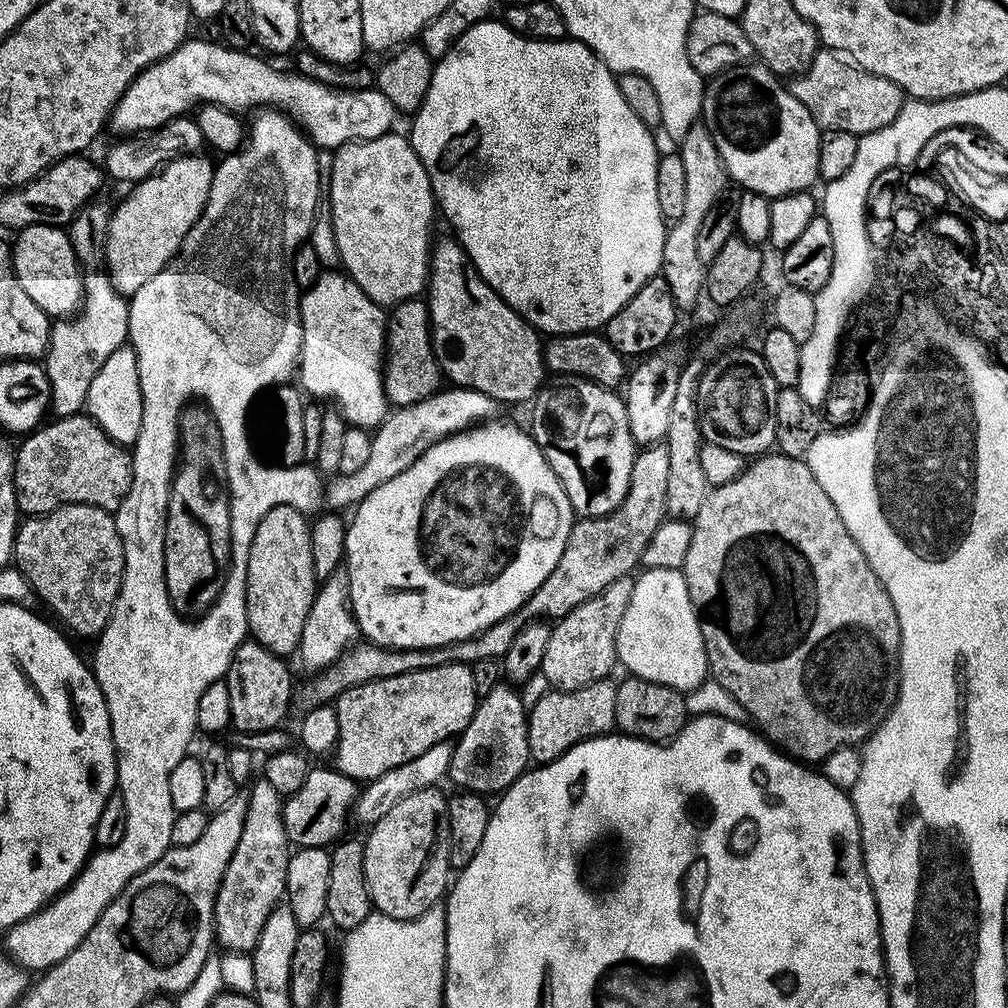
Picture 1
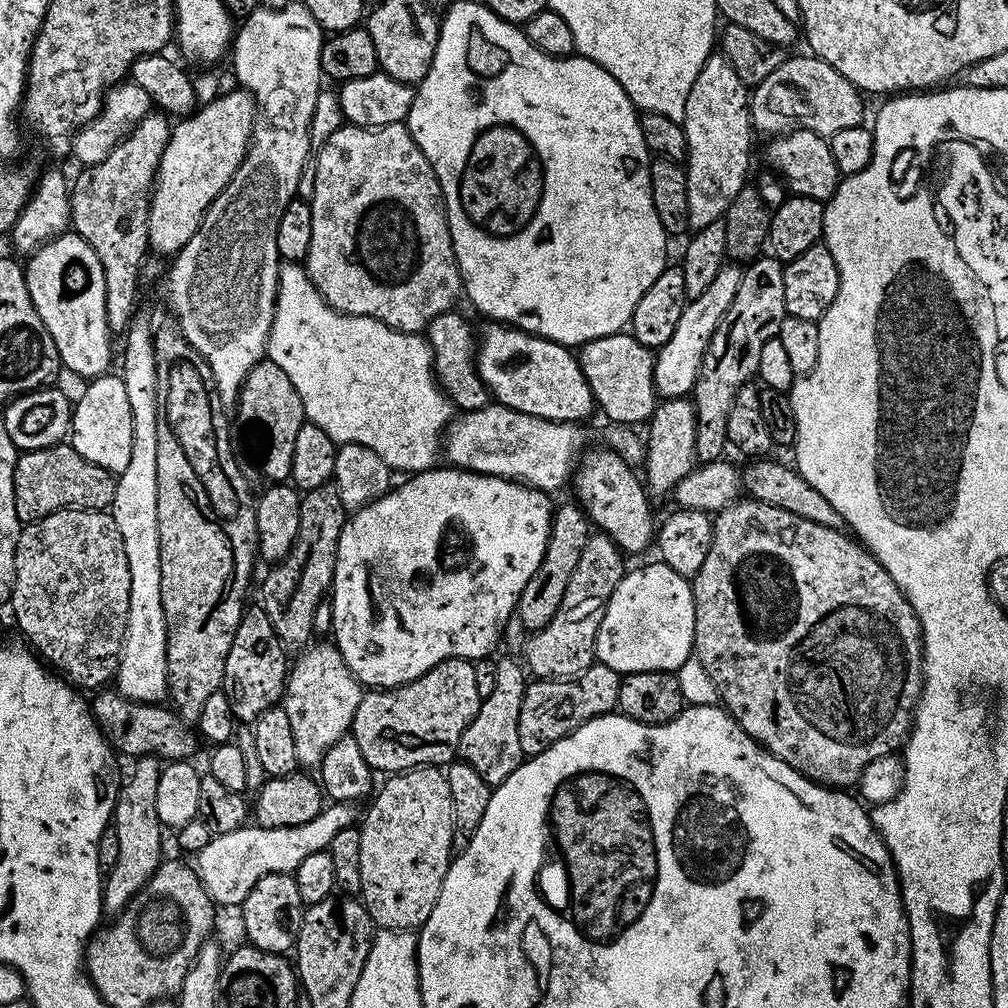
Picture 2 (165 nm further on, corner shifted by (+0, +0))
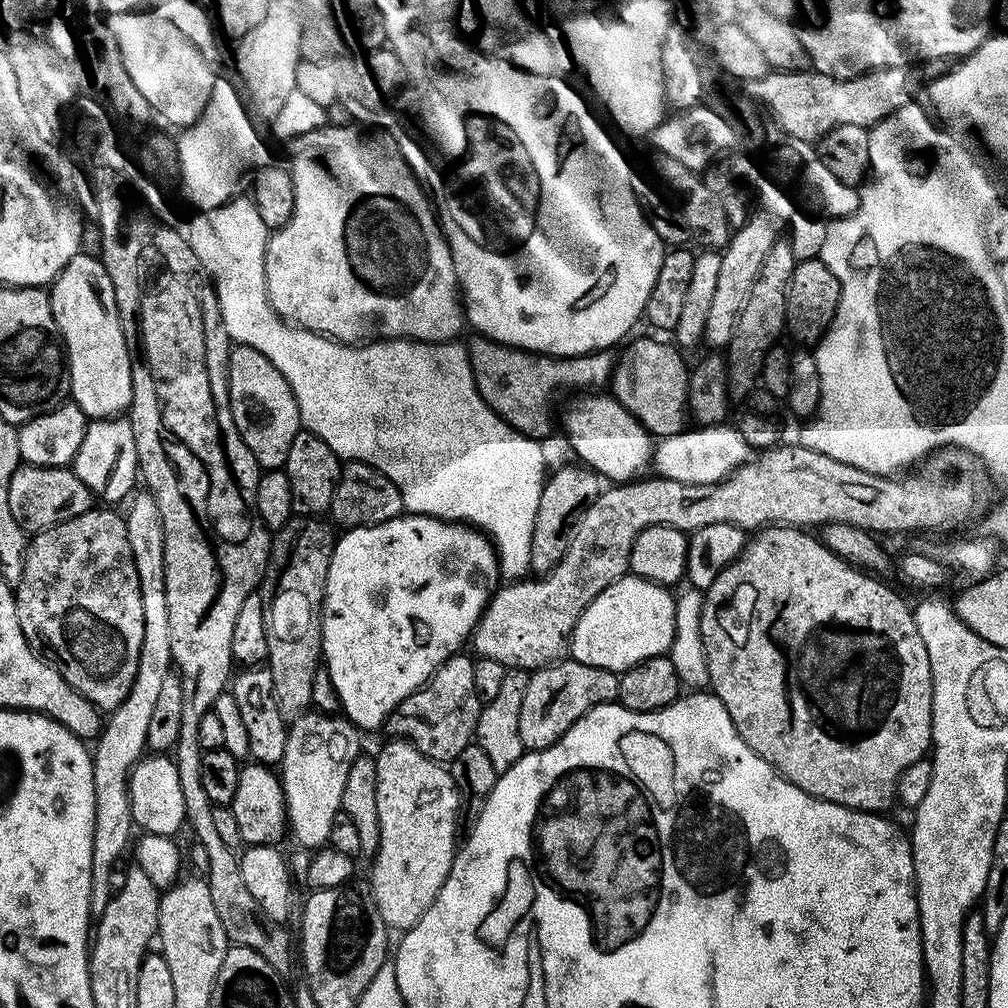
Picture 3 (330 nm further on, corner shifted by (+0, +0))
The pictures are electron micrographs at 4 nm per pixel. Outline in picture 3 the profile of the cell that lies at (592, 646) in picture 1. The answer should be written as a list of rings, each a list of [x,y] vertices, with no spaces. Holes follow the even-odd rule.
[[[784,442],[777,447],[761,451],[717,484],[687,484],[663,478],[648,479],[640,478],[633,482],[620,482],[615,486],[605,487],[598,499],[584,511],[582,518],[576,523],[566,554],[562,562],[554,566],[554,570],[535,578],[508,582],[497,587],[470,637],[470,648],[473,648],[471,651],[477,657],[494,658],[494,662],[502,662],[509,668],[529,670],[555,664],[569,651],[572,631],[578,618],[582,618],[586,606],[590,606],[590,602],[594,602],[594,598],[598,598],[598,594],[602,594],[606,586],[621,580],[629,571],[628,559],[634,546],[634,538],[638,538],[642,530],[655,524],[670,524],[686,534],[697,532],[702,526],[710,526],[714,522],[726,522],[745,530],[759,530],[765,526],[849,524],[855,528],[867,528],[873,534],[952,532],[955,528],[966,527],[971,520],[979,521],[985,509],[993,503],[992,492],[988,489],[989,477],[982,471],[976,455],[964,448],[938,448],[903,474],[879,476],[838,462],[826,454],[818,454],[818,450],[810,450],[802,443]]]

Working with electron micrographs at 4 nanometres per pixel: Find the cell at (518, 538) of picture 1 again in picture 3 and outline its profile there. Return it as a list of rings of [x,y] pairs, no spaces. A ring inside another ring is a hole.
[[[417,512],[411,514],[401,514],[390,518],[381,524],[371,524],[361,528],[349,528],[343,533],[344,537],[337,539],[332,545],[332,557],[330,558],[330,570],[326,578],[326,590],[324,591],[324,621],[322,622],[322,664],[327,670],[328,680],[332,683],[332,688],[336,691],[336,696],[340,699],[343,715],[351,720],[357,728],[367,730],[367,728],[385,727],[387,718],[391,712],[416,689],[424,687],[428,679],[436,672],[436,667],[457,655],[460,648],[469,643],[470,637],[476,623],[480,621],[480,615],[484,612],[484,607],[492,599],[492,593],[498,587],[500,575],[500,561],[496,558],[496,550],[492,546],[491,540],[483,532],[459,522],[449,522],[441,520],[438,516],[423,516]]]

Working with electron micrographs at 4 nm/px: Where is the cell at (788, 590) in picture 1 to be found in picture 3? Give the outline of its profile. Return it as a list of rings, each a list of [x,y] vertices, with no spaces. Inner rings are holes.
[[[765,526],[755,533],[756,536],[745,543],[742,554],[734,562],[730,562],[730,566],[726,566],[726,570],[722,570],[722,574],[718,574],[718,578],[714,578],[714,582],[704,592],[704,605],[702,606],[702,614],[700,615],[700,629],[702,630],[702,642],[706,650],[706,666],[708,667],[708,684],[710,685],[711,695],[716,696],[722,702],[722,706],[726,706],[726,714],[730,714],[730,722],[734,722],[734,726],[738,730],[738,734],[742,734],[742,742],[746,742],[746,746],[750,746],[750,750],[754,750],[754,754],[758,754],[758,758],[762,758],[771,768],[774,769],[779,776],[785,776],[794,786],[798,786],[798,790],[802,790],[806,794],[810,794],[819,800],[826,802],[834,802],[838,806],[846,806],[853,808],[859,812],[883,813],[883,808],[888,808],[897,799],[896,783],[900,781],[900,776],[906,770],[906,766],[914,766],[914,762],[925,759],[929,755],[932,746],[932,671],[930,670],[930,654],[926,654],[926,642],[922,642],[922,634],[918,634],[918,626],[916,625],[916,614],[913,605],[907,604],[894,589],[888,584],[883,584],[880,580],[875,580],[872,576],[866,576],[865,571],[854,567],[849,561],[844,560],[841,556],[835,556],[832,551],[824,545],[823,539],[811,536],[811,531],[805,530],[800,526]]]

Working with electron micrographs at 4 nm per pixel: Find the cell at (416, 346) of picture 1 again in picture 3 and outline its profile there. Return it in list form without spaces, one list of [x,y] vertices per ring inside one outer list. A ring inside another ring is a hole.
[[[477,335],[476,340],[467,341],[468,358],[470,370],[474,376],[474,382],[478,388],[478,394],[501,418],[514,430],[518,430],[523,436],[532,440],[543,441],[544,436],[552,432],[552,403],[560,391],[572,391],[572,394],[580,394],[585,390],[600,390],[612,379],[612,367],[616,365],[616,356],[611,351],[601,350],[598,352],[587,352],[584,356],[570,356],[557,358],[555,356],[541,356],[531,352],[523,352],[521,348],[508,348],[489,340],[486,336]]]

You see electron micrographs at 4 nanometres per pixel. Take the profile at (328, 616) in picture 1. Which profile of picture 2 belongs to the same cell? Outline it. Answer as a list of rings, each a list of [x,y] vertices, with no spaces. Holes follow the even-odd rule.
[[[312,642],[301,652],[304,653],[297,660],[295,657],[288,673],[282,707],[290,718],[298,765],[301,769],[312,770],[320,765],[326,750],[330,750],[334,742],[351,733],[354,714],[362,695],[362,685],[350,666],[346,666],[335,643]]]

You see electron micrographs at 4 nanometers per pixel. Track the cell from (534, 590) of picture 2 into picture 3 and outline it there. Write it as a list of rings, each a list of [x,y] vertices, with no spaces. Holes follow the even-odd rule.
[[[580,462],[564,464],[544,482],[542,498],[538,498],[538,514],[534,518],[534,538],[530,538],[530,569],[543,574],[554,570],[568,549],[572,531],[582,518],[584,511],[598,499],[602,491],[602,477],[599,472]]]

